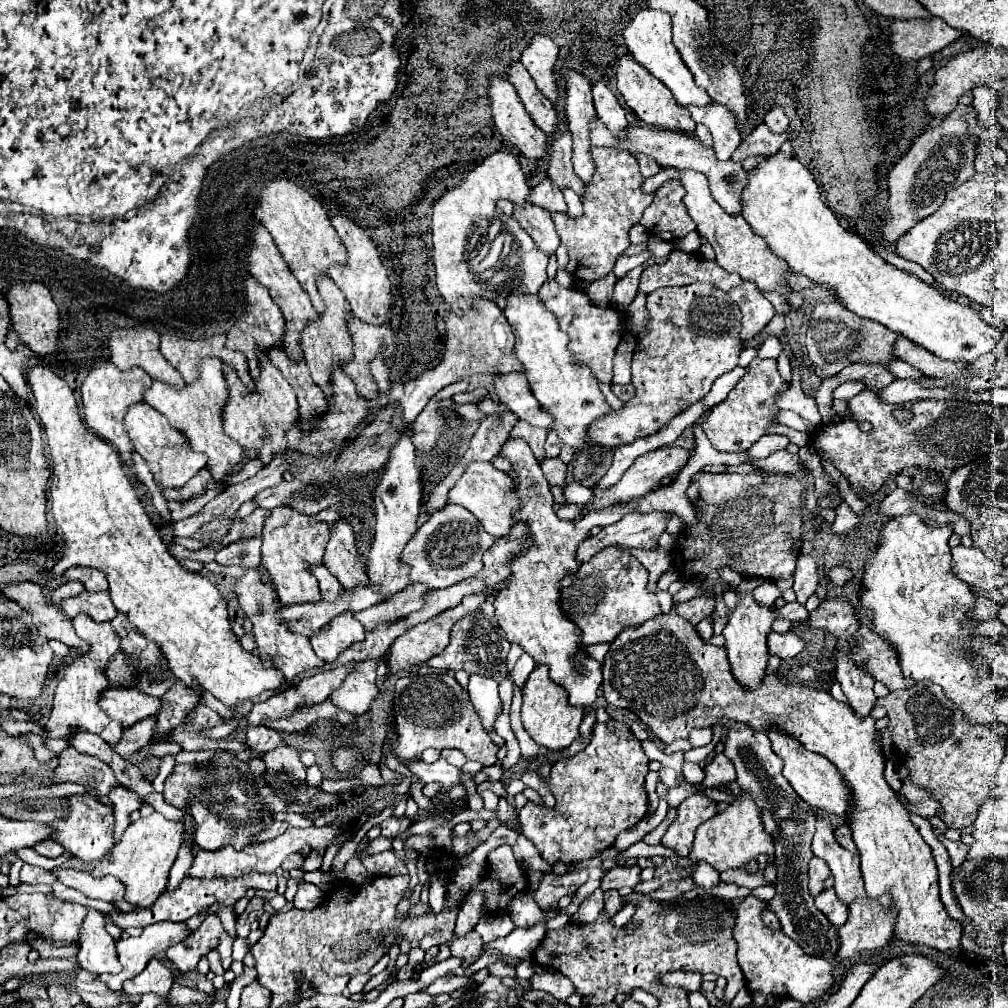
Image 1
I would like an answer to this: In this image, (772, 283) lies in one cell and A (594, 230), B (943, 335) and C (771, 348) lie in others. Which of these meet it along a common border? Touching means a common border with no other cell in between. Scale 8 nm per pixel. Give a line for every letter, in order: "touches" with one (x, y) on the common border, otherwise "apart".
A: touches (644, 190)
B: touches (765, 242)
C: apart

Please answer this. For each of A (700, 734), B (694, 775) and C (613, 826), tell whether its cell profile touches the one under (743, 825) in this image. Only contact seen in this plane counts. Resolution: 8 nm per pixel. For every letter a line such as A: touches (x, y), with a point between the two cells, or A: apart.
A: apart
B: apart
C: apart

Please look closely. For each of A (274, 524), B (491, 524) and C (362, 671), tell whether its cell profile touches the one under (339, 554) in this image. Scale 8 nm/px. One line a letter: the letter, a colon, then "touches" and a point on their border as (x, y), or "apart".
A: touches (326, 546)
B: apart
C: apart

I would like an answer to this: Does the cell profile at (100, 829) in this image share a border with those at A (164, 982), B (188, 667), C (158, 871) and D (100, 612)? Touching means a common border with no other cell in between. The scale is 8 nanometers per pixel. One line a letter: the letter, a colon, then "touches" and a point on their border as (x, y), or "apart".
A: apart
B: apart
C: touches (109, 854)
D: apart

